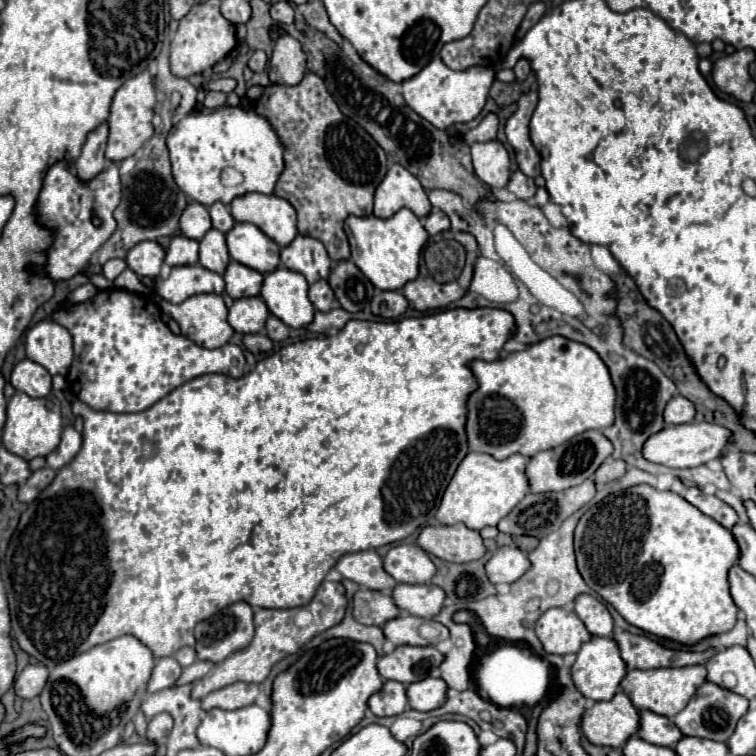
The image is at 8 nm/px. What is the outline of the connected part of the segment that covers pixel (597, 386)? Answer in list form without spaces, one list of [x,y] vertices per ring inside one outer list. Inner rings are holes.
[[[553,335],[541,343],[529,345],[525,351],[513,351],[495,361],[471,361],[469,367],[479,383],[479,387],[467,397],[465,431],[471,451],[489,453],[495,459],[507,459],[513,453],[533,457],[539,451],[553,449],[587,429],[601,431],[615,419],[615,387],[609,369],[591,347],[569,341],[561,335]]]

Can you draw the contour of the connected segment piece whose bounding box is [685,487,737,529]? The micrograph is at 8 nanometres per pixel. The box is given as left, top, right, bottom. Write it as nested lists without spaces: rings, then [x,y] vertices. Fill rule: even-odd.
[[[689,487],[685,493],[685,499],[691,505],[695,505],[701,513],[715,519],[717,523],[721,523],[727,529],[731,529],[737,523],[737,513],[727,503],[723,503],[715,495],[705,495],[699,487]]]

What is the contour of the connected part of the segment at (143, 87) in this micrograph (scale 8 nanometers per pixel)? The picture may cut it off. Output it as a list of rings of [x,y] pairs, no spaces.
[[[143,71],[141,75],[127,79],[115,93],[111,101],[111,115],[109,115],[109,143],[105,157],[113,163],[119,163],[123,159],[129,159],[135,155],[135,151],[151,139],[153,135],[153,113],[155,113],[155,87],[151,81],[151,75]]]

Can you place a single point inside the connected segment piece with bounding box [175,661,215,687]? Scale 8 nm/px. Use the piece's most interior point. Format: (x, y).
(201, 668)

